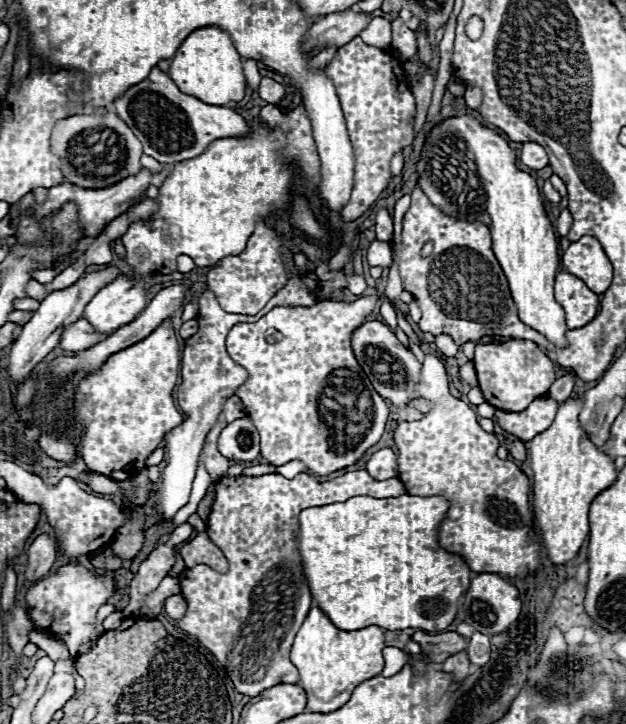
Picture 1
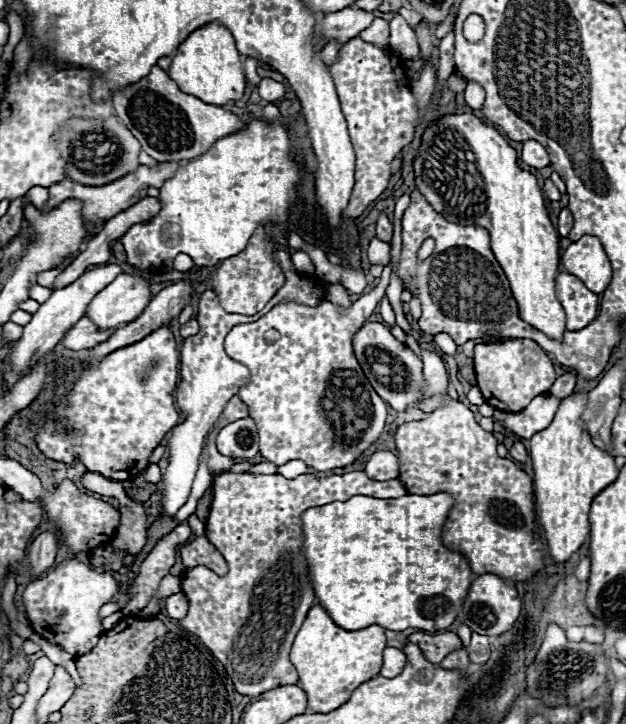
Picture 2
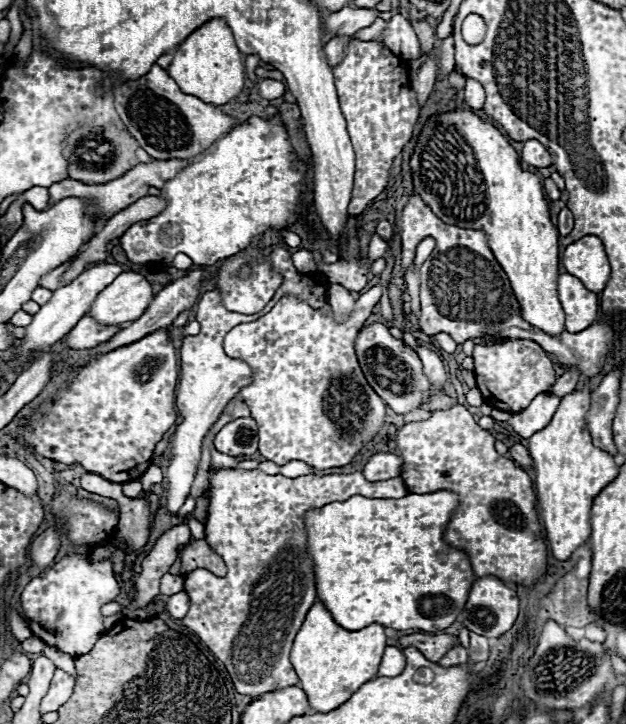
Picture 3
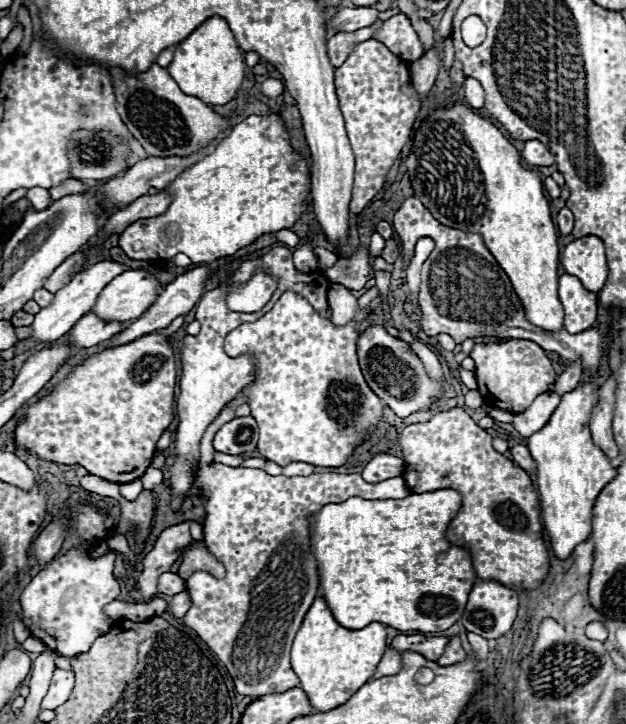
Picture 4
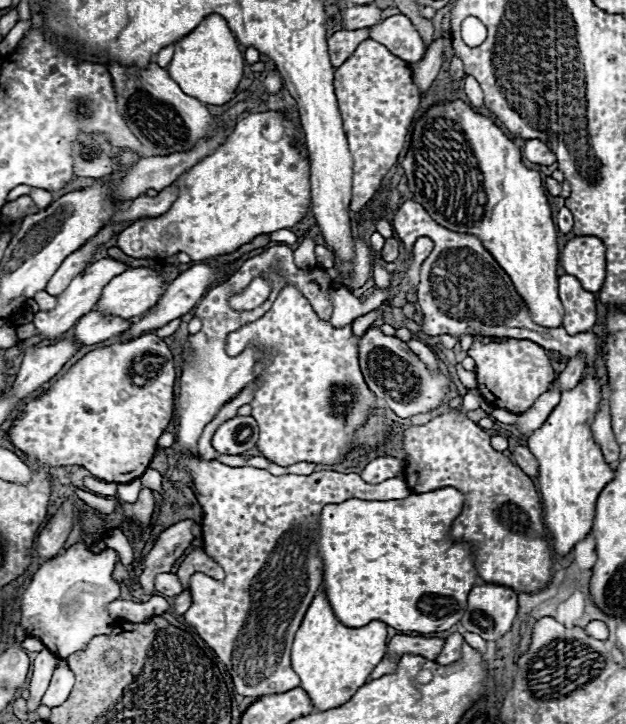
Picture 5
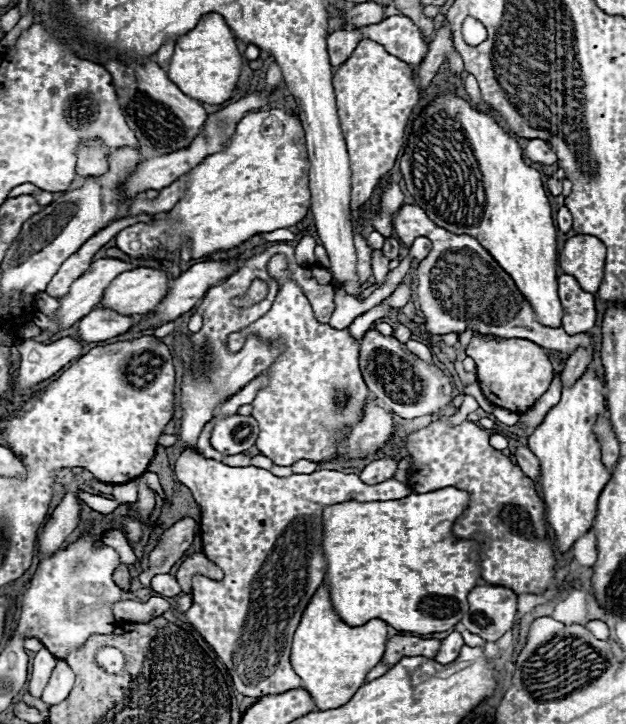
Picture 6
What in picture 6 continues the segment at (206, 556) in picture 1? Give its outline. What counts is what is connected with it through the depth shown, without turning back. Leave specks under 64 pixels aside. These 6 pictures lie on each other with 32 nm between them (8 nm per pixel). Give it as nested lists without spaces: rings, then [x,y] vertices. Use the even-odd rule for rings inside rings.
[[[194,552],[180,564],[180,568],[176,572],[176,578],[178,578],[178,584],[182,586],[182,592],[186,592],[186,594],[190,592],[190,580],[196,574],[208,576],[212,580],[222,580],[224,578],[224,572],[214,562],[210,562],[202,552]]]

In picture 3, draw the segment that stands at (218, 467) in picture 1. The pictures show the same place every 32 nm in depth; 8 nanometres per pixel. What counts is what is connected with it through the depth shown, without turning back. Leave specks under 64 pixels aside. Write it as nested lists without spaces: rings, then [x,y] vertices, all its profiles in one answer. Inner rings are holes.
[[[214,446],[210,450],[212,454],[212,460],[210,460],[210,468],[234,468],[240,460],[234,458],[234,456],[226,456],[226,454],[220,454]]]

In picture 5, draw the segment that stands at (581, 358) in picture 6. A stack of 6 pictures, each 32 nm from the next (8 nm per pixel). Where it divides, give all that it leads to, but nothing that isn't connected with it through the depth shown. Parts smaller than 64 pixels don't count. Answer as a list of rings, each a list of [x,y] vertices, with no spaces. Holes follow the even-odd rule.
[[[576,356],[574,360],[570,360],[568,366],[566,366],[566,370],[560,372],[560,376],[558,376],[558,390],[560,390],[560,392],[572,390],[572,388],[582,380],[584,370],[586,370],[584,356]]]

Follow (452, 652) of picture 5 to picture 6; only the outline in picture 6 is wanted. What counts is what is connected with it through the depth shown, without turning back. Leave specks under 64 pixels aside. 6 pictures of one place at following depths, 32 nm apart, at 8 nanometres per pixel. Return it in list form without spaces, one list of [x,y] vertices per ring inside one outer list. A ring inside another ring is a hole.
[[[452,632],[450,636],[446,636],[446,638],[442,640],[442,646],[440,646],[438,654],[436,654],[436,662],[440,662],[440,664],[450,664],[450,662],[454,662],[454,660],[460,656],[460,648],[462,648],[462,646],[464,646],[462,636],[460,636],[458,632]]]

